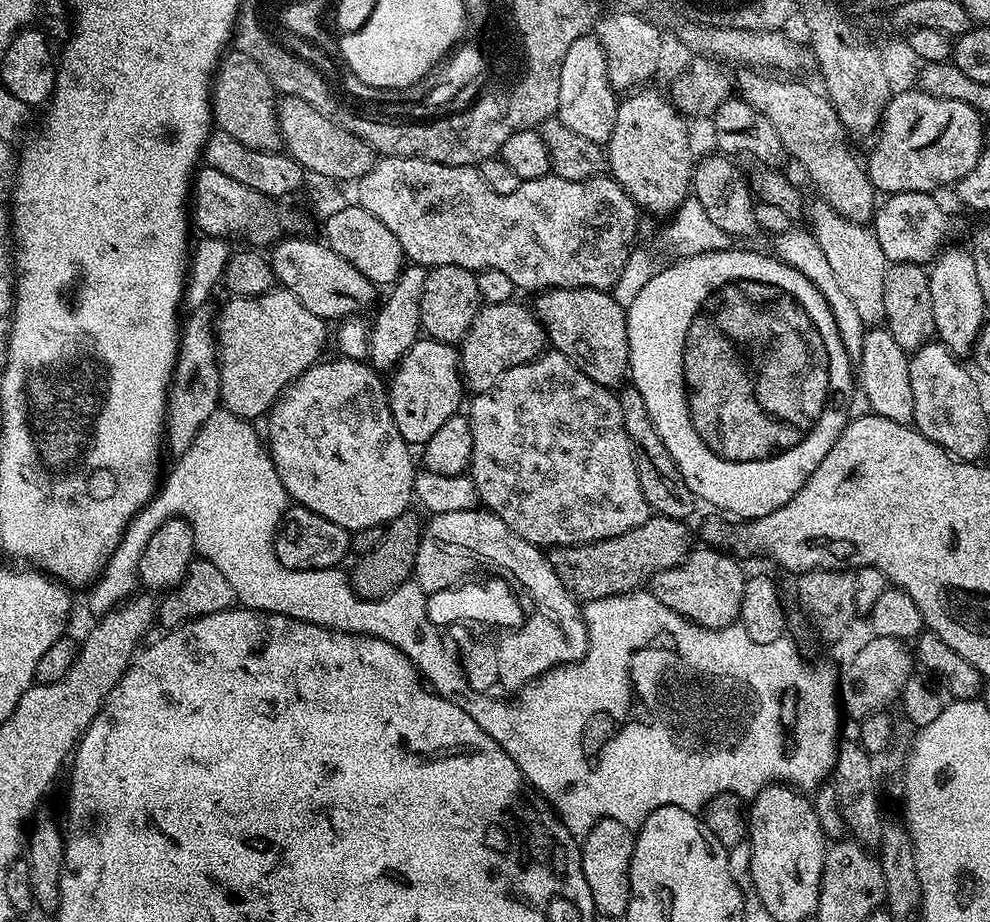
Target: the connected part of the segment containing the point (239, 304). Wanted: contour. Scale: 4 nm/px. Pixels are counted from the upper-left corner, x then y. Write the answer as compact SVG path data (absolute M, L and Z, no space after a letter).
M273 290L261 296L237 296L229 301L224 309L219 309L216 322L216 342L220 350L220 398L223 407L235 416L263 417L289 384L293 384L325 355L324 347L330 344L330 328L318 314L310 314L310 310L306 310L306 306L302 306L302 302L298 302L298 298L287 290Z

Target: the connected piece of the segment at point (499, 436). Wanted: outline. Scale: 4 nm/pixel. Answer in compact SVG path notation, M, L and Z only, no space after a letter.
M555 350L545 351L535 360L506 370L494 381L491 388L487 388L484 392L477 392L471 398L472 405L466 408L470 434L474 438L470 475L480 495L480 504L498 518L502 518L502 522L506 522L506 526L510 526L514 534L537 546L592 544L596 540L609 540L611 536L617 536L626 530L634 530L648 520L650 509L642 494L642 486L638 482L636 453L632 447L630 434L626 434L617 393L611 388L602 387L586 374L582 374L582 370L578 370L578 366L574 366L563 354Z

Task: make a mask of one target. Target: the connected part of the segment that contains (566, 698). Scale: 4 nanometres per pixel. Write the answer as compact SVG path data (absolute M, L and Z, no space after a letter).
M648 590L590 600L583 605L582 611L588 627L588 649L580 661L560 664L537 676L531 684L525 684L518 692L520 704L491 700L488 696L468 696L462 700L470 718L474 718L474 722L478 722L478 726L482 726L482 730L486 730L486 734L490 734L490 738L494 738L494 742L498 742L502 750L514 758L525 781L551 805L556 819L571 836L583 838L598 821L606 818L639 826L646 822L651 812L659 808L681 808L699 813L710 798L718 794L732 792L741 798L755 798L773 782L783 782L797 790L816 790L833 775L838 741L841 739L842 708L838 703L838 676L828 668L811 668L804 661L799 646L787 635L782 635L776 642L761 644L754 642L739 622L725 628L699 628L694 621L670 610L670 606L662 606L662 602L658 602L658 598L654 598Z

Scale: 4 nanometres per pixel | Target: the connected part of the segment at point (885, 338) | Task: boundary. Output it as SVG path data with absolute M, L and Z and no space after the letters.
M876 326L867 333L864 339L864 352L858 356L858 388L864 391L868 404L873 413L882 418L890 418L890 422L911 425L914 421L914 394L910 390L910 370L908 369L909 353L894 342L887 327Z

